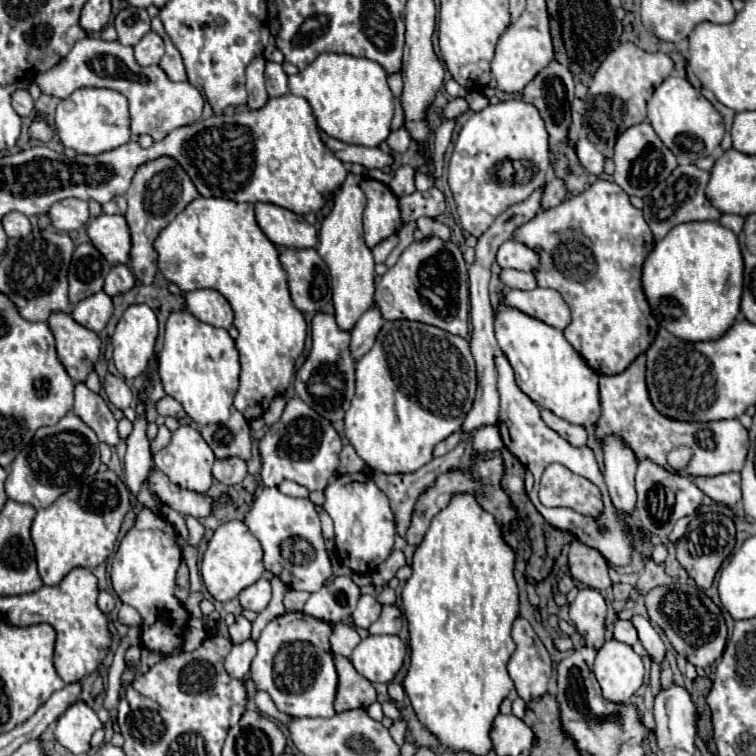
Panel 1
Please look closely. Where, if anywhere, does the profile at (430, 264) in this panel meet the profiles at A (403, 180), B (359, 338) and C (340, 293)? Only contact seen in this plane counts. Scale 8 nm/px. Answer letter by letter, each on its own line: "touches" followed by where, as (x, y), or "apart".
A: apart
B: touches (380, 311)
C: touches (374, 290)

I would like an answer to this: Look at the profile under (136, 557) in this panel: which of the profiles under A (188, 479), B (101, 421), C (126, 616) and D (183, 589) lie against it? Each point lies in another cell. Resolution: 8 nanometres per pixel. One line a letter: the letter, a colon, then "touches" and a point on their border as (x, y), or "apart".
A: apart
B: apart
C: touches (135, 609)
D: touches (176, 583)

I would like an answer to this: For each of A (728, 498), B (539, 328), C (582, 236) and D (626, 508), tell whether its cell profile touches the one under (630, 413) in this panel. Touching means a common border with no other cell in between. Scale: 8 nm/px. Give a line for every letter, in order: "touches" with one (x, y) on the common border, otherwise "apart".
A: touches (717, 474)
B: touches (599, 400)
C: touches (624, 369)
D: touches (623, 443)

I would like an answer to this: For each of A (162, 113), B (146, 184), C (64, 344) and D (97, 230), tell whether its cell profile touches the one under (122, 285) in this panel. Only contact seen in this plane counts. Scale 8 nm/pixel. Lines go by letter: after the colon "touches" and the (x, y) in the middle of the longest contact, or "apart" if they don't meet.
A: apart
B: touches (132, 272)
C: apart
D: touches (120, 263)

